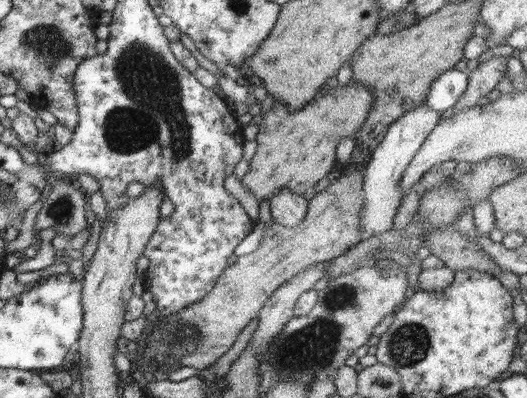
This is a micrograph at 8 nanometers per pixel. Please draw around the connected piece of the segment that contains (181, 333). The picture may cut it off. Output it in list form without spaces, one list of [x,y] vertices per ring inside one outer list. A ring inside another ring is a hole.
[[[359,170],[347,172],[345,175],[335,175],[332,182],[321,191],[315,193],[308,202],[307,215],[299,224],[293,227],[273,224],[265,227],[263,238],[259,247],[253,252],[237,257],[235,265],[229,265],[223,269],[219,275],[213,289],[191,305],[177,311],[171,315],[165,315],[155,322],[149,322],[150,328],[143,330],[140,339],[136,341],[137,348],[133,352],[127,352],[126,356],[130,359],[132,370],[142,370],[147,372],[162,371],[170,374],[182,367],[198,369],[202,373],[211,369],[219,358],[232,348],[237,336],[253,318],[259,316],[258,312],[263,308],[267,299],[273,291],[277,290],[282,284],[297,276],[299,272],[311,268],[319,262],[327,262],[341,256],[353,244],[361,242],[361,210],[364,206],[363,194],[364,173]]]

